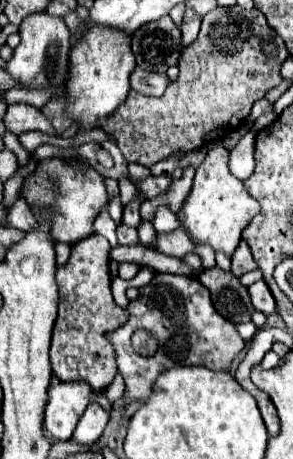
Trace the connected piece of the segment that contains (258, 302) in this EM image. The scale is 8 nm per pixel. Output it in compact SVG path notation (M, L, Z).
M265 281L253 283L249 287L249 295L251 295L251 301L253 301L253 305L255 305L257 311L261 311L265 315L269 315L269 313L275 311L275 299L273 299L273 295L271 295L271 291L269 291L269 287L267 287Z

